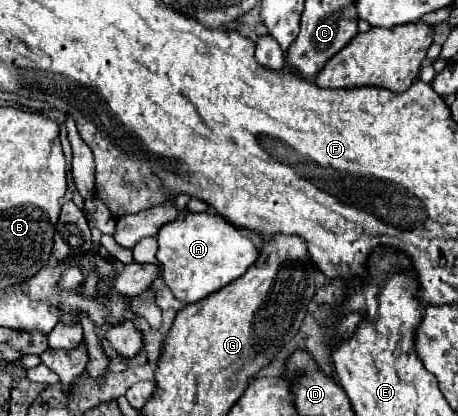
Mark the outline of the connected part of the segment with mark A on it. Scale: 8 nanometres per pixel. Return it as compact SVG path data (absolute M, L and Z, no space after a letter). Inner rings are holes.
M185 212L183 218L163 224L157 234L157 244L163 280L173 296L185 304L193 304L237 280L259 254L253 242L227 222L227 218L209 212Z

